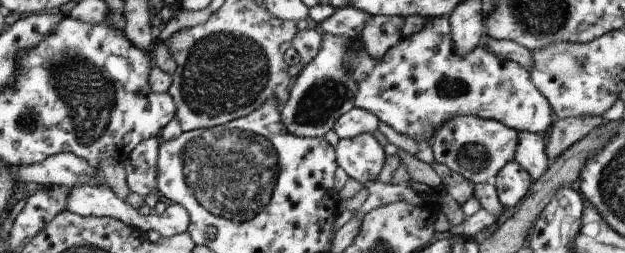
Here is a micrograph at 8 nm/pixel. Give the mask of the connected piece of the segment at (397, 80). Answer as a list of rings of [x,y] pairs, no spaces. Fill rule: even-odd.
[[[446,17],[427,19],[426,24],[424,24],[418,32],[414,32],[414,34],[410,34],[410,36],[406,36],[406,38],[401,38],[396,44],[394,44],[394,46],[388,48],[388,50],[386,50],[386,52],[384,52],[384,54],[379,58],[370,58],[359,40],[352,41],[351,43],[352,48],[346,52],[346,56],[349,58],[348,72],[350,72],[350,76],[352,76],[352,82],[356,84],[356,94],[354,94],[354,100],[352,100],[354,108],[367,110],[380,122],[390,126],[394,132],[404,134],[404,136],[408,136],[408,138],[412,138],[420,148],[426,146],[425,143],[428,142],[428,138],[430,138],[430,136],[432,136],[432,134],[434,134],[434,132],[436,132],[436,130],[438,130],[446,120],[450,120],[450,118],[458,116],[474,115],[478,118],[498,121],[500,124],[504,124],[506,128],[517,130],[517,132],[526,131],[536,134],[538,134],[538,132],[545,132],[551,125],[550,112],[552,110],[550,105],[546,98],[540,94],[540,91],[536,90],[536,88],[532,86],[528,71],[525,68],[522,68],[519,64],[516,64],[514,61],[494,56],[490,50],[486,50],[486,46],[481,42],[478,43],[476,48],[472,48],[468,54],[464,54],[464,56],[454,54],[452,50],[452,40],[450,40],[450,25]]]

